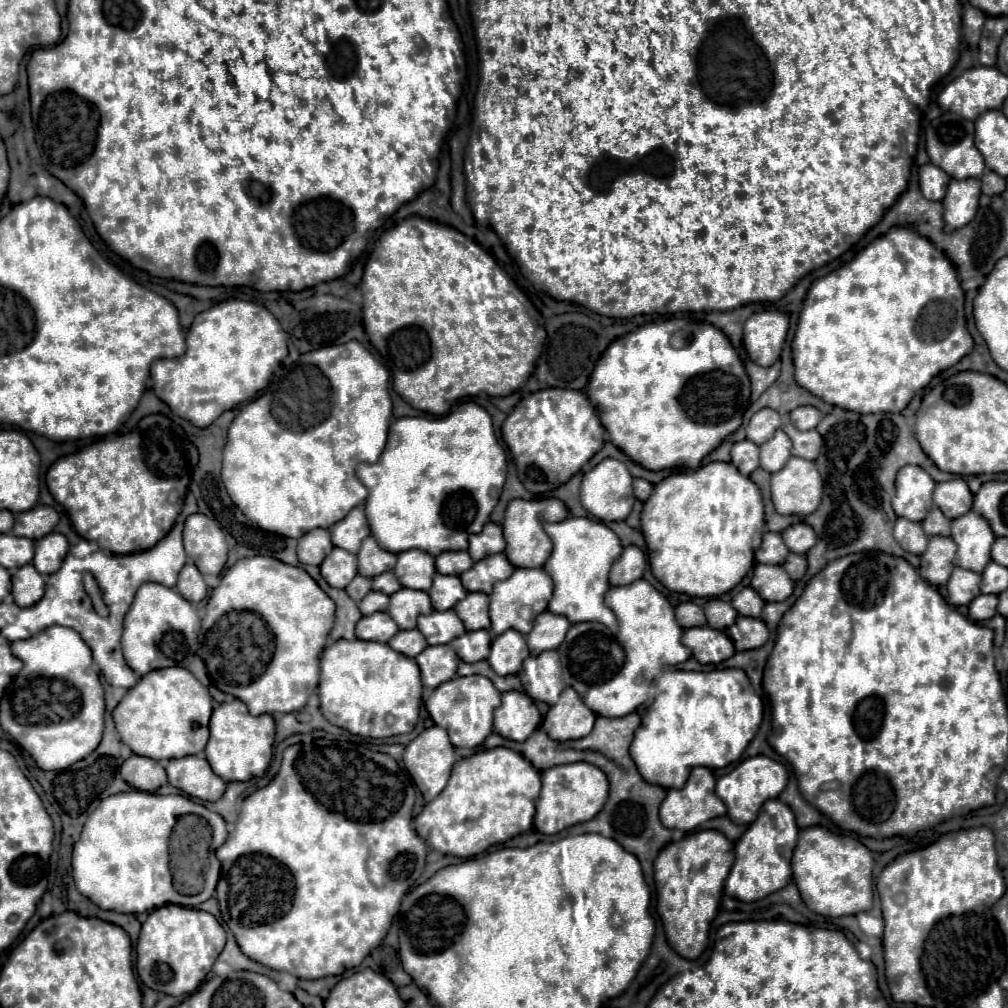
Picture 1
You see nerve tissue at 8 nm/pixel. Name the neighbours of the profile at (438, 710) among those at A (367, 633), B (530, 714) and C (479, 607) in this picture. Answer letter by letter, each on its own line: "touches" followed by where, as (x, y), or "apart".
A: apart
B: touches (494, 710)
C: apart

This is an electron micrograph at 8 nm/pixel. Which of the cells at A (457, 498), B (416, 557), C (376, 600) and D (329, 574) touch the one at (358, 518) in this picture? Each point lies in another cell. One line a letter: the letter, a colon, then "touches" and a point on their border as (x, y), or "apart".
A: touches (367, 520)
B: apart
C: apart
D: touches (345, 549)

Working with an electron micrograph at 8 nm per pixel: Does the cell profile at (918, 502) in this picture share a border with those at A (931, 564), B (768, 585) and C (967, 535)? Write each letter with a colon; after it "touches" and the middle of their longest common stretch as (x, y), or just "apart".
A: apart
B: apart
C: apart

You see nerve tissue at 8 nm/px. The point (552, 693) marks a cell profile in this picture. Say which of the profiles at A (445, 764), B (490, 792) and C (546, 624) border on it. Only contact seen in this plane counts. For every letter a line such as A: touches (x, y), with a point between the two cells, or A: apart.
A: apart
B: apart
C: touches (543, 651)

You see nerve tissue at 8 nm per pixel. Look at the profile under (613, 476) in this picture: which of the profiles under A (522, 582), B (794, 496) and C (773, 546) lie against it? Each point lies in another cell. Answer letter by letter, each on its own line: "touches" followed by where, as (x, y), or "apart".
A: apart
B: apart
C: apart

